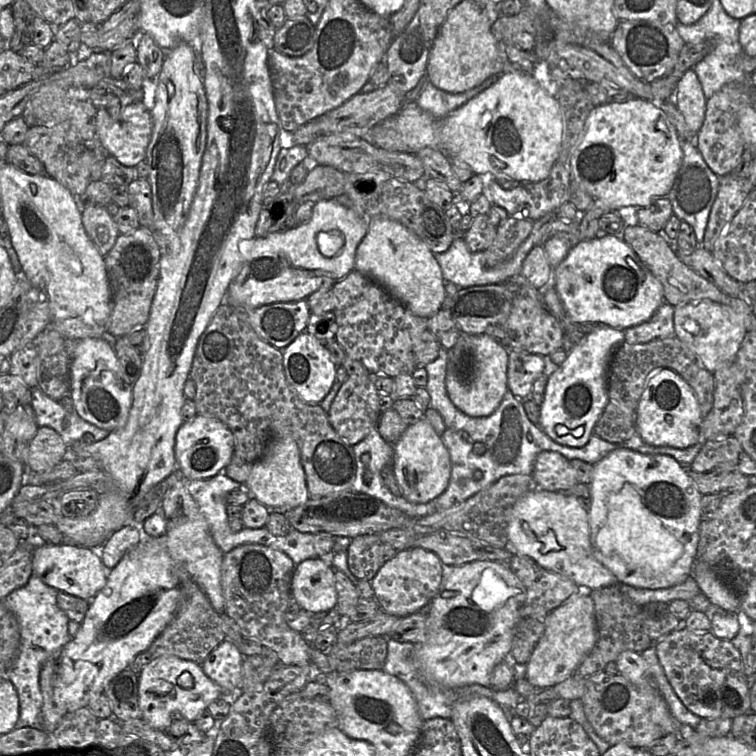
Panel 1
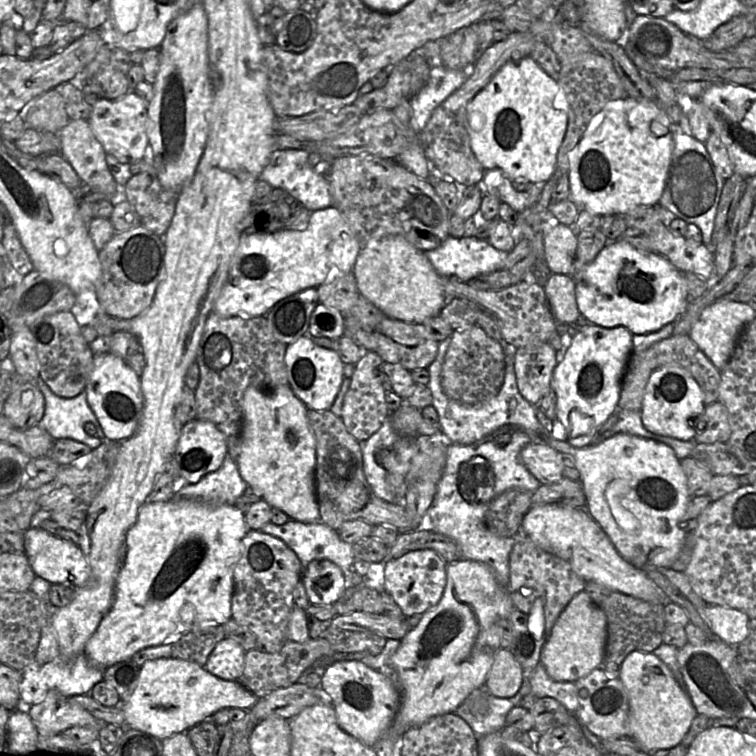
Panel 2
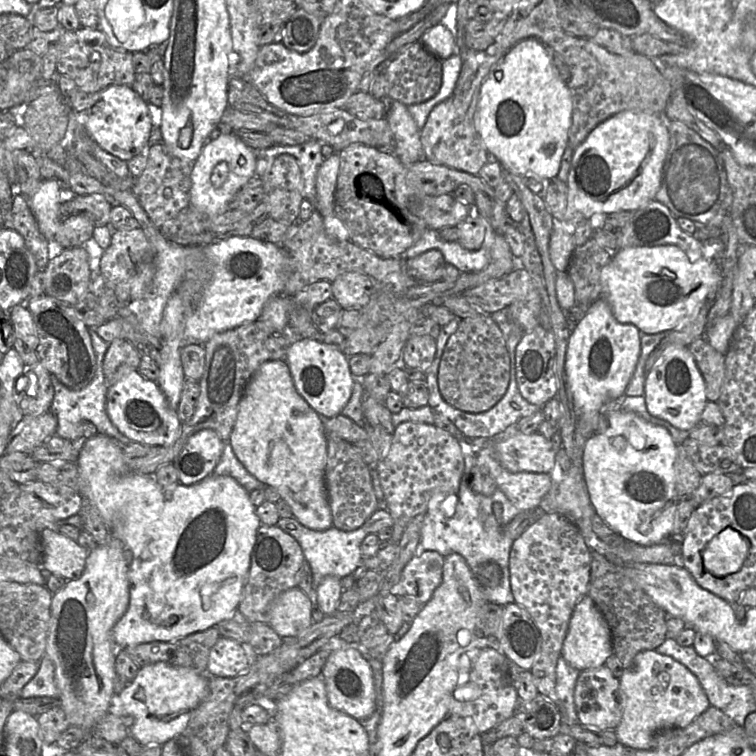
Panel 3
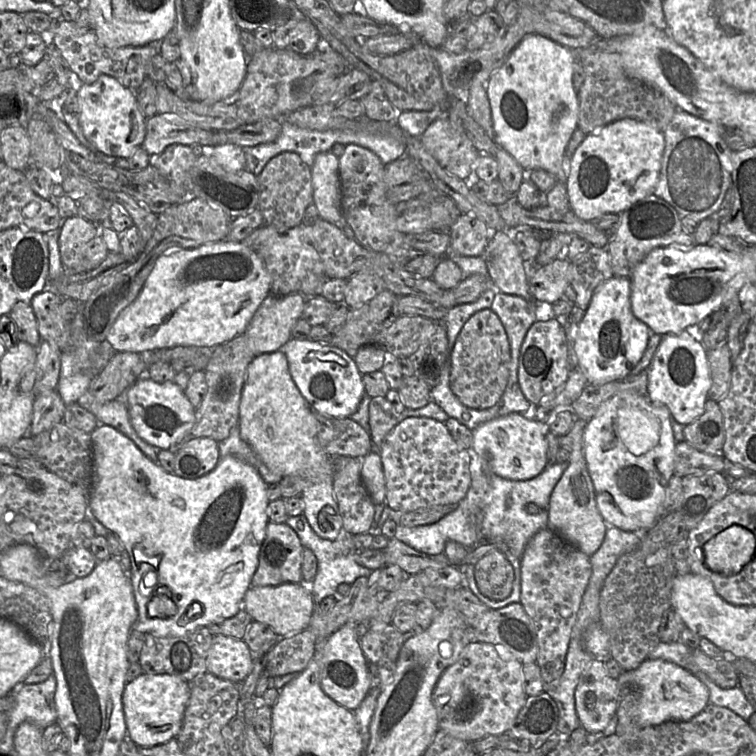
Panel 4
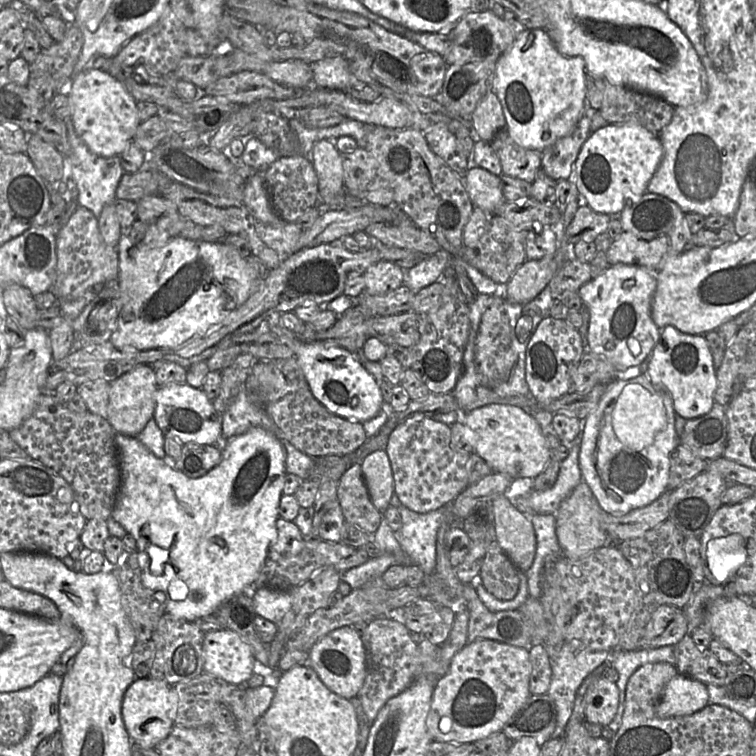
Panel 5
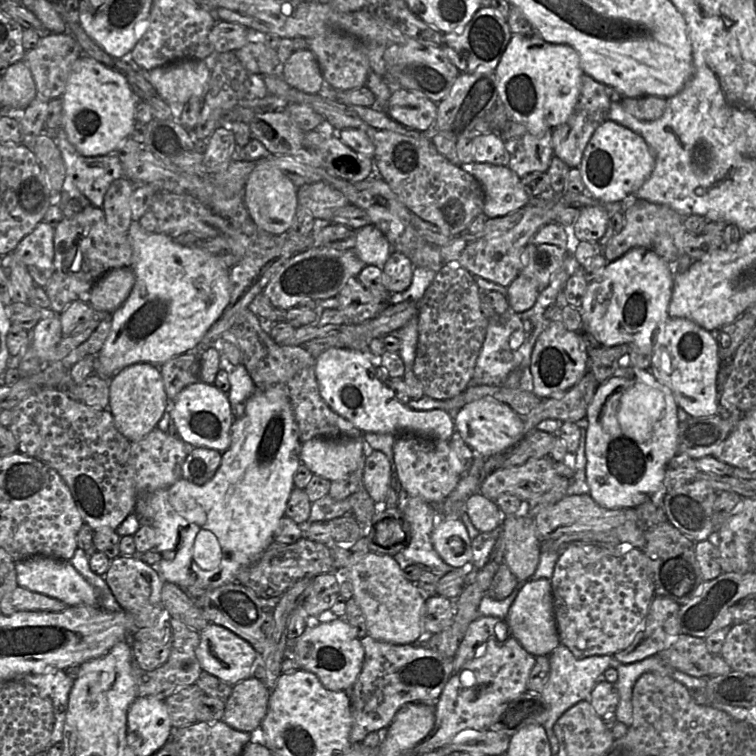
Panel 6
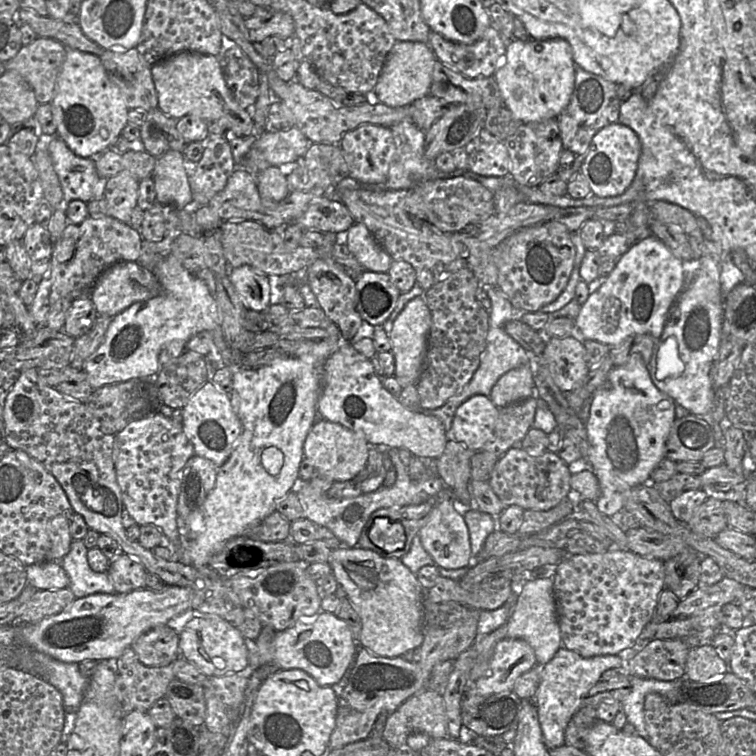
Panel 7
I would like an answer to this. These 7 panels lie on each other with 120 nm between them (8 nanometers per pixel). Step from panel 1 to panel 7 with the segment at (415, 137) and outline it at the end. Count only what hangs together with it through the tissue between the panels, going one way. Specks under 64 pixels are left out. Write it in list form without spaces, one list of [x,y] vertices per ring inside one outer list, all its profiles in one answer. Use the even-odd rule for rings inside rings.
[[[563,38],[509,40],[505,57],[493,75],[502,94],[504,106],[523,124],[557,118],[570,102],[575,86],[575,76],[573,51],[571,45]]]

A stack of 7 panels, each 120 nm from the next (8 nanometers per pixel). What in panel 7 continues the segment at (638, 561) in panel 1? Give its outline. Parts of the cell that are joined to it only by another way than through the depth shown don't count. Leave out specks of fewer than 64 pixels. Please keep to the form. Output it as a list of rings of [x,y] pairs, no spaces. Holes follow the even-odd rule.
[[[634,354],[622,366],[613,367],[604,384],[595,391],[586,423],[590,443],[588,463],[600,486],[596,505],[608,517],[616,518],[625,506],[625,492],[644,484],[654,467],[665,457],[665,445],[675,418],[675,402],[653,383],[648,367],[639,354]]]

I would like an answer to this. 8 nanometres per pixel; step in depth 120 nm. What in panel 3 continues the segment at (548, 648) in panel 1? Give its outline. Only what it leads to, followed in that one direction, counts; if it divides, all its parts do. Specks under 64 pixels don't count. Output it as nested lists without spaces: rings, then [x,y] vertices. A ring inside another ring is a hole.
[[[585,595],[573,610],[561,657],[572,667],[584,671],[605,665],[606,660],[612,654],[612,634],[609,625],[590,596]]]

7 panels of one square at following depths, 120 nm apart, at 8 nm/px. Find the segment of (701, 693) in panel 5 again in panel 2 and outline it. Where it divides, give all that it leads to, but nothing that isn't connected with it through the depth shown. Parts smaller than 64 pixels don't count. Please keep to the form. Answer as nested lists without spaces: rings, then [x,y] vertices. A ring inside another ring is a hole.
[[[632,651],[620,665],[619,679],[629,699],[629,736],[649,753],[680,744],[698,713],[670,668],[653,652]]]

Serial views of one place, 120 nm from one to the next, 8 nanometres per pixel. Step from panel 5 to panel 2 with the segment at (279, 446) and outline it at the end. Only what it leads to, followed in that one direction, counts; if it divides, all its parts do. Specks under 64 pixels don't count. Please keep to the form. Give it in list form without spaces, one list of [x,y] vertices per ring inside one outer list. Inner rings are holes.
[[[176,498],[165,502],[149,502],[146,501],[141,507],[136,523],[128,530],[124,544],[124,560],[119,569],[113,604],[110,610],[101,620],[98,628],[87,641],[83,654],[88,660],[104,669],[115,663],[131,659],[138,651],[164,644],[170,644],[176,641],[182,635],[209,624],[226,624],[231,618],[231,602],[233,595],[233,574],[236,564],[242,554],[242,539],[250,531],[245,521],[245,514],[231,505],[212,505],[203,503],[198,500]]]

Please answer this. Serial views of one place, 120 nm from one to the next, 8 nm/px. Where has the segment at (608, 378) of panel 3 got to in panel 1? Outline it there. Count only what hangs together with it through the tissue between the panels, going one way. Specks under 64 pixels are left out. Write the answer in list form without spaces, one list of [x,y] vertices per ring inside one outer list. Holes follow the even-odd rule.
[[[597,326],[567,355],[566,360],[548,378],[540,405],[539,427],[553,441],[580,448],[587,444],[597,420],[607,405],[607,371],[614,351],[624,342],[624,329]]]

